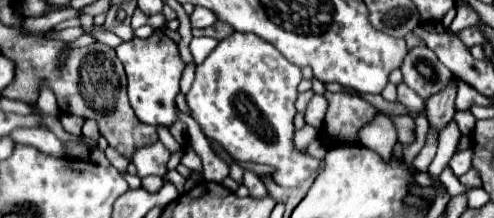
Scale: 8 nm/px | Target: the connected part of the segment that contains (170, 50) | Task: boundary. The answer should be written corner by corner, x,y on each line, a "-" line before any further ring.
156,30
150,38
142,42
122,42
116,48
116,54
124,64
128,78
128,98
138,120
142,120
144,124
170,128
178,120
176,94
180,92
180,78
186,68
180,60
176,42
172,42
164,34
164,30

